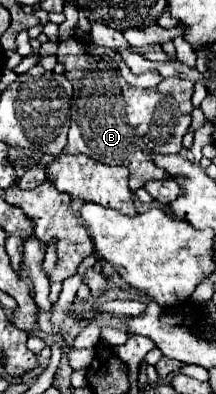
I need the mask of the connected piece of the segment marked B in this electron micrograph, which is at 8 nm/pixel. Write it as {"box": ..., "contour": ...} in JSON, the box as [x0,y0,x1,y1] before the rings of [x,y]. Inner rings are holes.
{"box":[56,37,192,193],"contour":[[[78,37],[60,41],[56,57],[66,65],[66,77],[74,83],[72,125],[64,153],[82,153],[106,165],[124,165],[130,171],[130,189],[134,193],[136,189],[144,187],[146,181],[174,179],[170,173],[154,165],[152,155],[180,153],[182,137],[192,121],[192,83],[178,77],[168,77],[164,85],[160,85],[160,93],[152,93],[150,89],[136,91],[126,83],[118,71],[118,65],[110,57],[82,53],[82,41]],[[164,101],[168,101],[166,115],[162,115],[162,109],[156,115],[156,109]]]}

